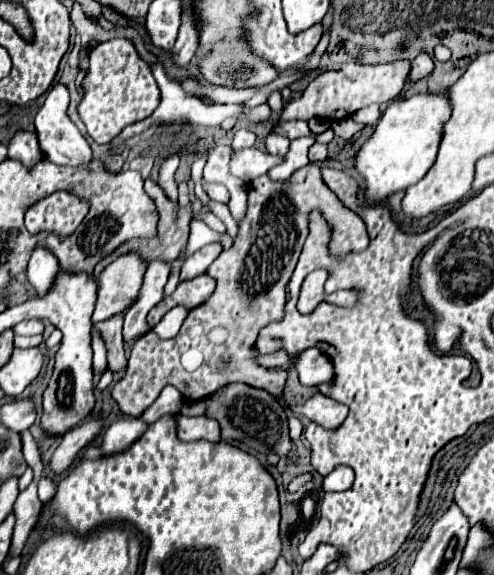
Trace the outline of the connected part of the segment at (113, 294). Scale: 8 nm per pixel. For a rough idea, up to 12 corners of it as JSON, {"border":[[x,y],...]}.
{"border":[[131,252],[99,274],[93,322],[119,314],[121,292],[143,282],[147,262]]}

